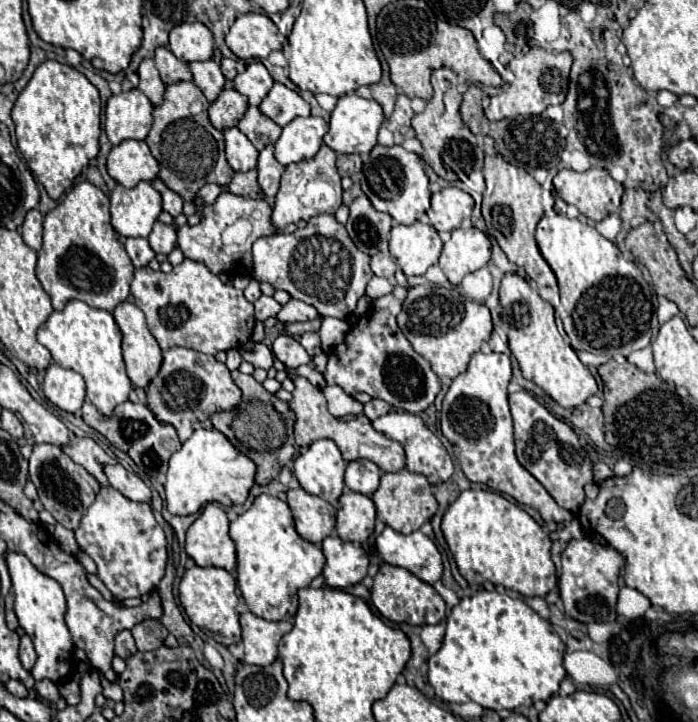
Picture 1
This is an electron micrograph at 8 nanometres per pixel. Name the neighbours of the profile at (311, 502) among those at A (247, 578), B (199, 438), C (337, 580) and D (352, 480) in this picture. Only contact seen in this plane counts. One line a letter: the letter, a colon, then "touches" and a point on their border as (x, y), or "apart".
A: touches (294, 522)
B: apart
C: touches (326, 537)
D: apart

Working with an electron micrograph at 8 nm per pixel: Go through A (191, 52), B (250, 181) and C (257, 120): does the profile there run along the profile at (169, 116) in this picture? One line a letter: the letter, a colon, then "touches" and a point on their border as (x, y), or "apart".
A: apart
B: touches (230, 179)
C: apart

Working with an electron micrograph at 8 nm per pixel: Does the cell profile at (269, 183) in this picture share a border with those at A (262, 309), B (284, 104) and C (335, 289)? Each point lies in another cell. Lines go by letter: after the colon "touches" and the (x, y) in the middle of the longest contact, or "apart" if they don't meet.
A: apart
B: apart
C: apart

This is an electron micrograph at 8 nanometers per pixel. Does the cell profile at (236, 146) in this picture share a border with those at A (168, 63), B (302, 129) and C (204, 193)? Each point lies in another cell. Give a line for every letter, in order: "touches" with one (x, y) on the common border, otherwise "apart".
A: apart
B: apart
C: apart

